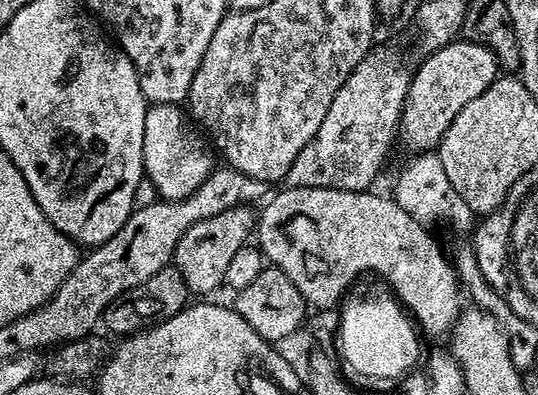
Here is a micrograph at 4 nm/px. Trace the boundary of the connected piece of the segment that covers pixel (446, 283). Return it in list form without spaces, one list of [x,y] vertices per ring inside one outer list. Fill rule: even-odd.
[[[288,186],[280,188],[272,199],[269,197],[263,203],[264,211],[261,209],[258,214],[258,221],[254,231],[255,241],[258,243],[265,259],[271,265],[277,266],[282,272],[286,272],[286,276],[290,276],[290,280],[294,283],[294,288],[298,288],[298,292],[302,292],[305,303],[309,307],[317,306],[317,311],[328,312],[333,308],[341,305],[342,299],[348,294],[350,287],[359,279],[359,274],[381,274],[379,276],[390,287],[392,294],[396,296],[400,305],[414,319],[415,325],[419,327],[425,334],[428,333],[432,338],[440,338],[451,335],[452,327],[456,325],[456,321],[460,318],[462,303],[458,298],[460,294],[460,286],[457,279],[457,272],[453,263],[444,255],[444,250],[438,243],[432,239],[432,234],[427,225],[414,219],[405,209],[400,208],[392,196],[383,198],[380,194],[372,194],[368,190],[339,190],[338,188],[310,188],[309,186]]]

